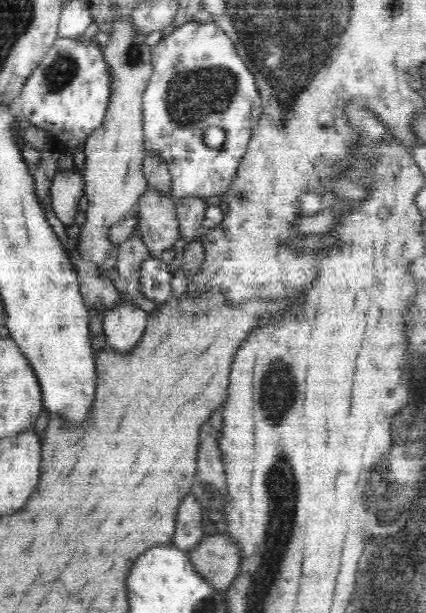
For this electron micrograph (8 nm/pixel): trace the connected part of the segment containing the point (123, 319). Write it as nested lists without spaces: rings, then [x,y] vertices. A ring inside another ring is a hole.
[[[130,302],[118,303],[122,304],[104,312],[104,333],[106,342],[125,354],[143,336],[148,314]]]

